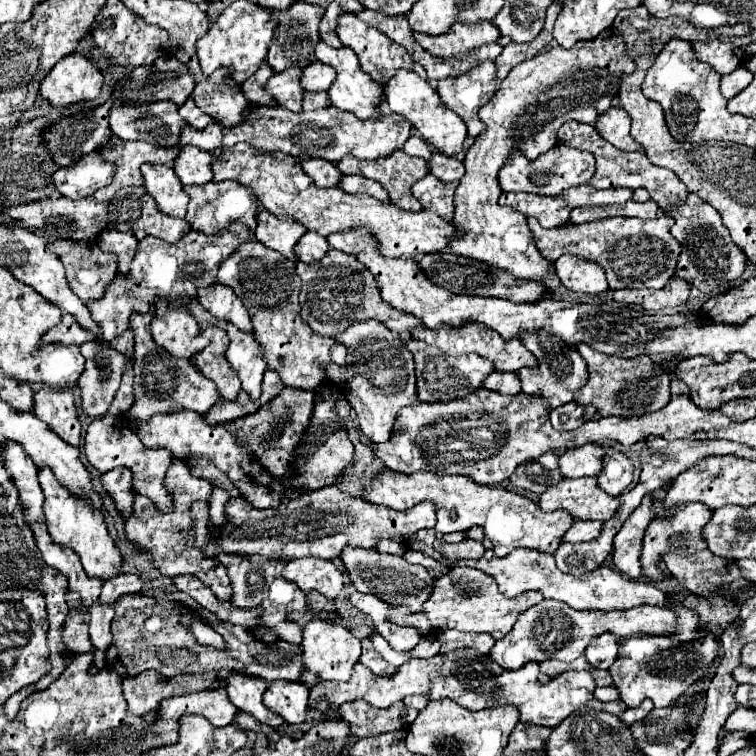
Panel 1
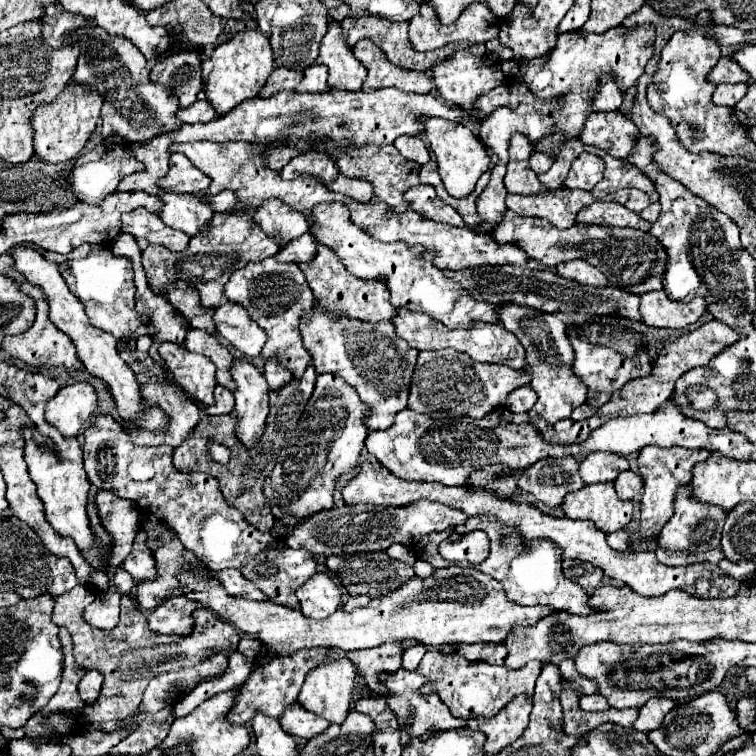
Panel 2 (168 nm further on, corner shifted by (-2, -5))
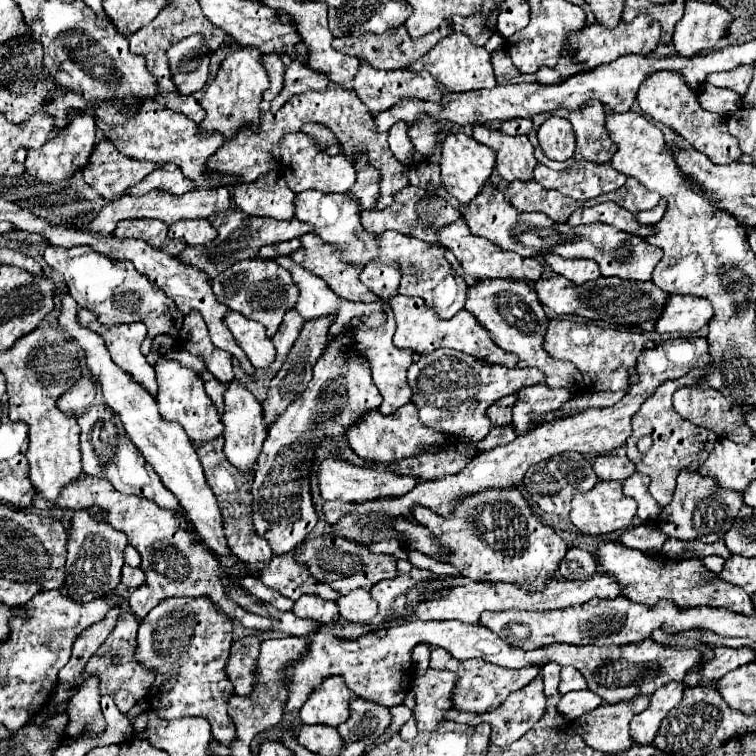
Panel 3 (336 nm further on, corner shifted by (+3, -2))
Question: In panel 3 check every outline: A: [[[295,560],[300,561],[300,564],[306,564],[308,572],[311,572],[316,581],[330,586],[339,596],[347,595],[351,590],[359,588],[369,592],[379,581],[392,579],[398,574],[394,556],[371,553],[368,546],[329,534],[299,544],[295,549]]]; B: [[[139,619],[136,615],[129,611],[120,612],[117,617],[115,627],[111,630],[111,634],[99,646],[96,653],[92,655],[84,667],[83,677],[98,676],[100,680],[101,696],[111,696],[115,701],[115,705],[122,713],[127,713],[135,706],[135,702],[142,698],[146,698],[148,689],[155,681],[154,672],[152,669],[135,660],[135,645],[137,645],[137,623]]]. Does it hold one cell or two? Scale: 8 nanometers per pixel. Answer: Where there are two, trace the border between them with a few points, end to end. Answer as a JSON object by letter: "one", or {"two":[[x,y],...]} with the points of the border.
{"A":"one","B":"one"}

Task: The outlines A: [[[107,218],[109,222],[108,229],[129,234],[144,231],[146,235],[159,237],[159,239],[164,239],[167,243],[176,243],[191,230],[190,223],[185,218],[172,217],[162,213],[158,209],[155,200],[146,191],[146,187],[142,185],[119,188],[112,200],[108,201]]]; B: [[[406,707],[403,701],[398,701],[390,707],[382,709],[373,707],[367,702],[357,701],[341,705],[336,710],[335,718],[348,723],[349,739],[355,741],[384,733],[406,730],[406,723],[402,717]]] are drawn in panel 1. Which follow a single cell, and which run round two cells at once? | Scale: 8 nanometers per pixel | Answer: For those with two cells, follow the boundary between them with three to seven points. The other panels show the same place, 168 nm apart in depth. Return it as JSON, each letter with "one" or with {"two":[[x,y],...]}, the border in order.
{"A":"one","B":"one"}

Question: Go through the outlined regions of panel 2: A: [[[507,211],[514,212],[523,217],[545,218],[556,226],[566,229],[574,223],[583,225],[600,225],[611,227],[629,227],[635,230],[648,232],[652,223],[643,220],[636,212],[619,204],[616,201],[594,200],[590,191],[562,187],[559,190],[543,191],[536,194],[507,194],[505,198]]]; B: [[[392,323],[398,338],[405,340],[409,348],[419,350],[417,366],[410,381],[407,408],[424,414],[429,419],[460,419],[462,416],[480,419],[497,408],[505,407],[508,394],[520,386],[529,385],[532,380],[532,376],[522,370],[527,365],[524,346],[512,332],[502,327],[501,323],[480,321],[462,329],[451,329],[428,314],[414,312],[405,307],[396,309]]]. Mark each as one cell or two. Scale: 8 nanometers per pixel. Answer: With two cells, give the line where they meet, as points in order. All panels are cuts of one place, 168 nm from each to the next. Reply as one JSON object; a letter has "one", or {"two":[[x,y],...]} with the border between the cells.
{"A":{"two":[[594,200],[575,216],[575,222]]},"B":{"two":[[419,351],[449,347],[463,351],[478,361],[499,363],[521,370]]}}

